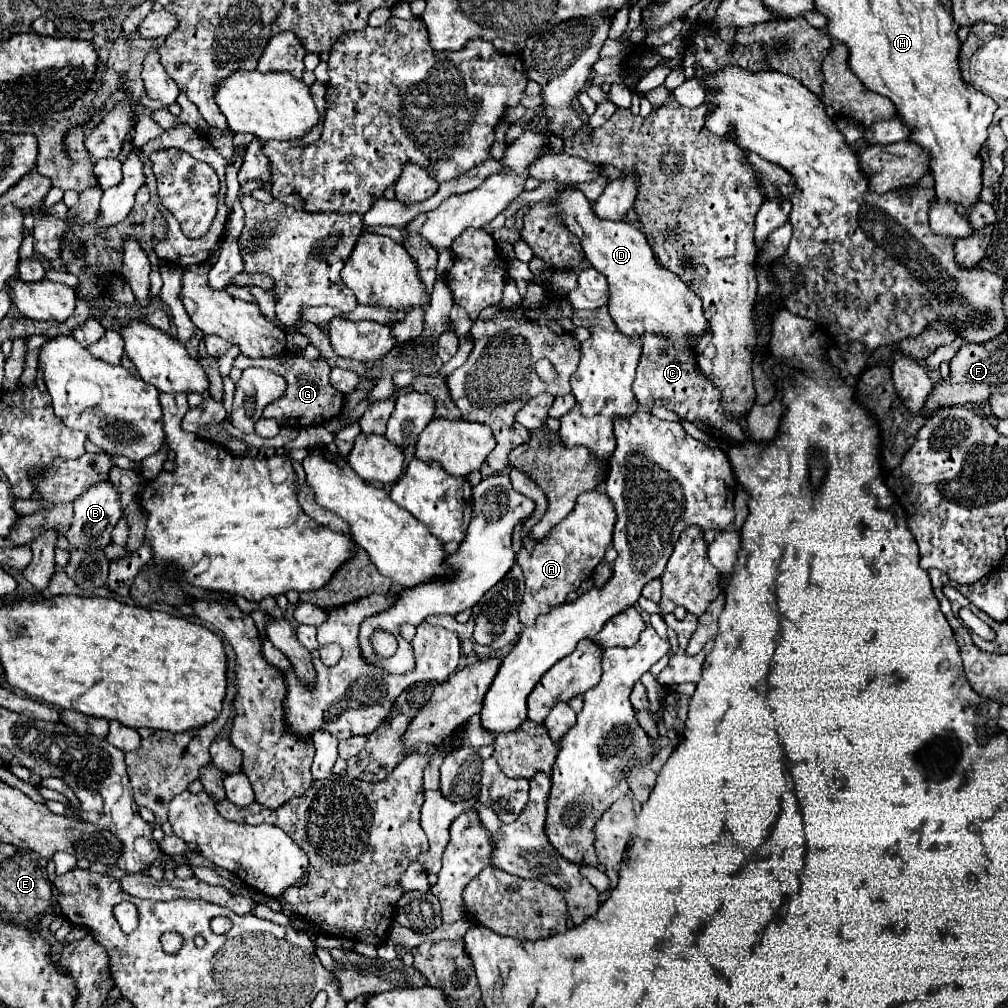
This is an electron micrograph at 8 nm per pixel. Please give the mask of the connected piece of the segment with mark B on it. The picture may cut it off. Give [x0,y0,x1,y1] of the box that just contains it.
[65,481,121,593]

